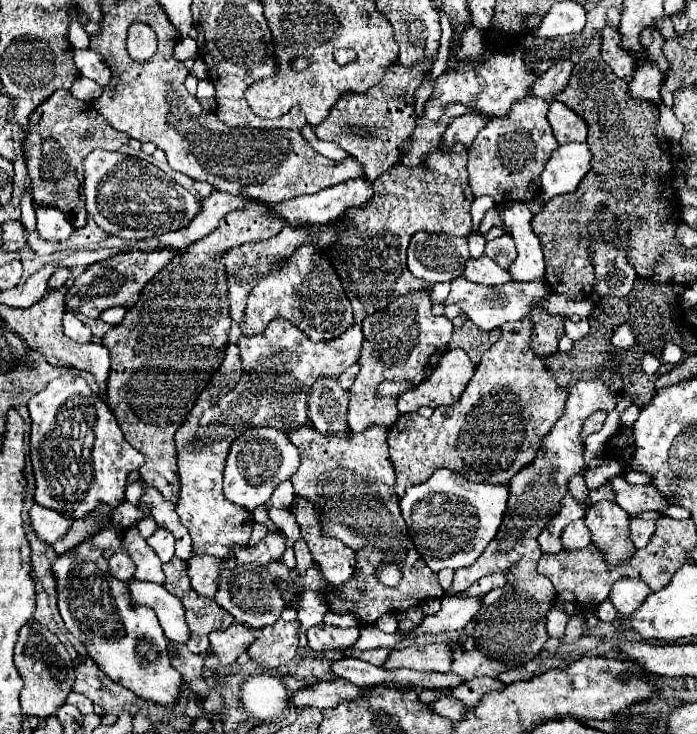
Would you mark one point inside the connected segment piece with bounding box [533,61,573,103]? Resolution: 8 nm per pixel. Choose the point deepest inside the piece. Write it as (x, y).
(556, 79)

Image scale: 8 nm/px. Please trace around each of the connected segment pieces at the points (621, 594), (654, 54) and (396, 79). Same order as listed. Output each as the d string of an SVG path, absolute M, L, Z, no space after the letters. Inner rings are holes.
M627 579L627 581L617 581L613 585L609 601L617 609L617 613L631 615L633 611L637 611L641 607L641 603L649 597L649 593L651 593L651 589L645 583Z
M645 29L645 33L641 33L641 43L645 45L649 57L651 57L655 63L659 63L659 69L663 69L663 73L667 73L669 63L665 61L663 53L661 53L661 47L663 47L663 43L665 43L663 35L661 35L657 29Z
M433 57L431 61L419 61L413 67L403 67L401 63L391 65L385 73L385 77L373 87L369 89L365 95L349 95L341 101L337 101L337 105L331 109L329 117L313 127L317 137L323 141L333 141L337 145L341 145L349 155L357 157L363 163L365 169L365 179L367 181L375 181L377 177L381 177L389 167L393 167L399 161L399 153L401 147L407 139L409 133L413 133L415 129L415 93L423 83L423 77L429 73L429 69L433 67L437 57ZM355 131L371 131L373 135L367 139L361 139L355 135Z

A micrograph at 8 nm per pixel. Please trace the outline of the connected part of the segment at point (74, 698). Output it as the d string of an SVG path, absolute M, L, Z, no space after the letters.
M71 693L69 697L67 697L67 701L69 703L73 703L83 715L87 715L87 713L93 713L93 703L85 697L85 695L79 695L79 693Z

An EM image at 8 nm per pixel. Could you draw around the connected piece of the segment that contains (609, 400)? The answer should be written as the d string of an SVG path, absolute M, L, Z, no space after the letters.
M591 379L591 381L575 381L569 387L569 399L565 405L565 413L563 417L553 425L553 429L545 435L543 445L537 453L537 459L531 461L527 467L523 467L513 481L509 483L509 509L503 517L501 529L497 531L497 537L489 543L489 547L485 547L485 553L481 553L481 557L471 565L471 567L463 567L459 571L455 571L455 579L452 583L452 591L454 587L471 587L479 577L489 575L489 573L507 573L509 575L509 583L515 585L515 591L507 593L501 601L497 601L497 609L487 609L481 617L477 617L477 625L473 629L473 639L477 649L481 649L483 655L493 657L497 661L505 661L507 667L521 667L527 661L531 661L533 657L537 657L547 641L547 633L545 633L545 613L549 611L549 607L553 607L553 599L555 599L555 589L551 585L551 581L547 577L541 577L537 573L537 561L541 557L541 549L537 545L537 535L543 531L543 527L551 521L553 515L557 515L557 511L561 509L561 499L567 493L567 483L569 477L583 473L583 443L581 443L581 425L585 423L585 419L595 413L595 411L613 411L615 409L615 395L613 391L601 381L601 379Z

